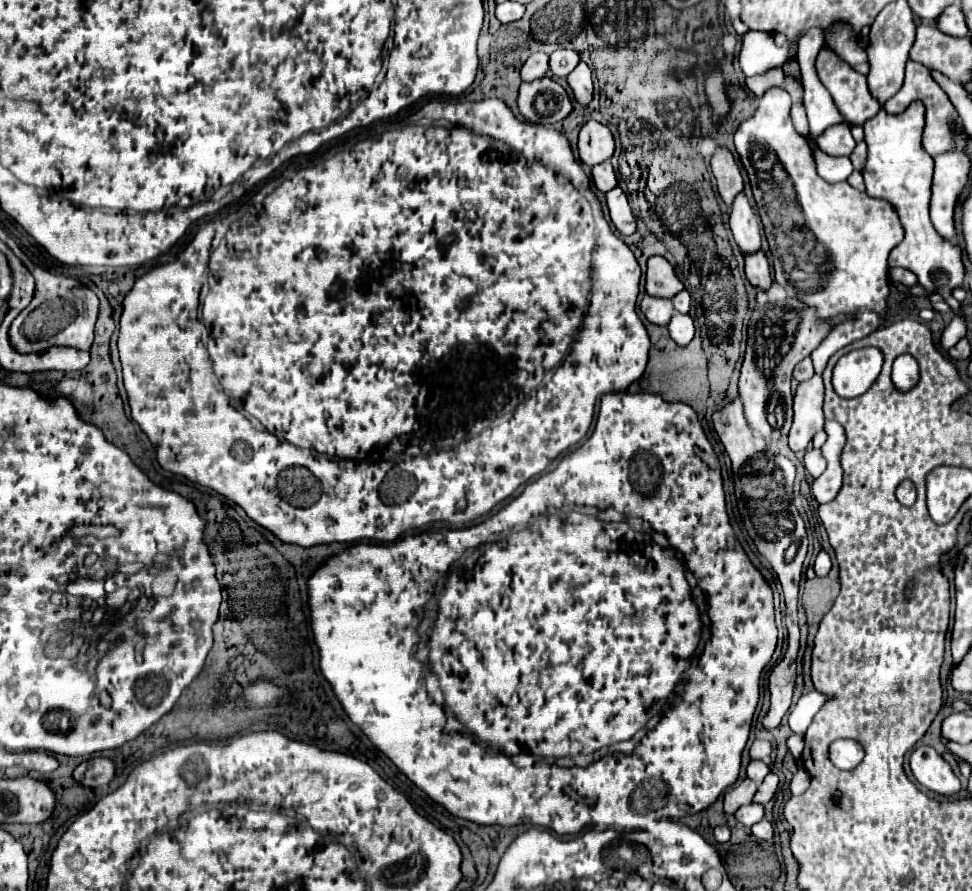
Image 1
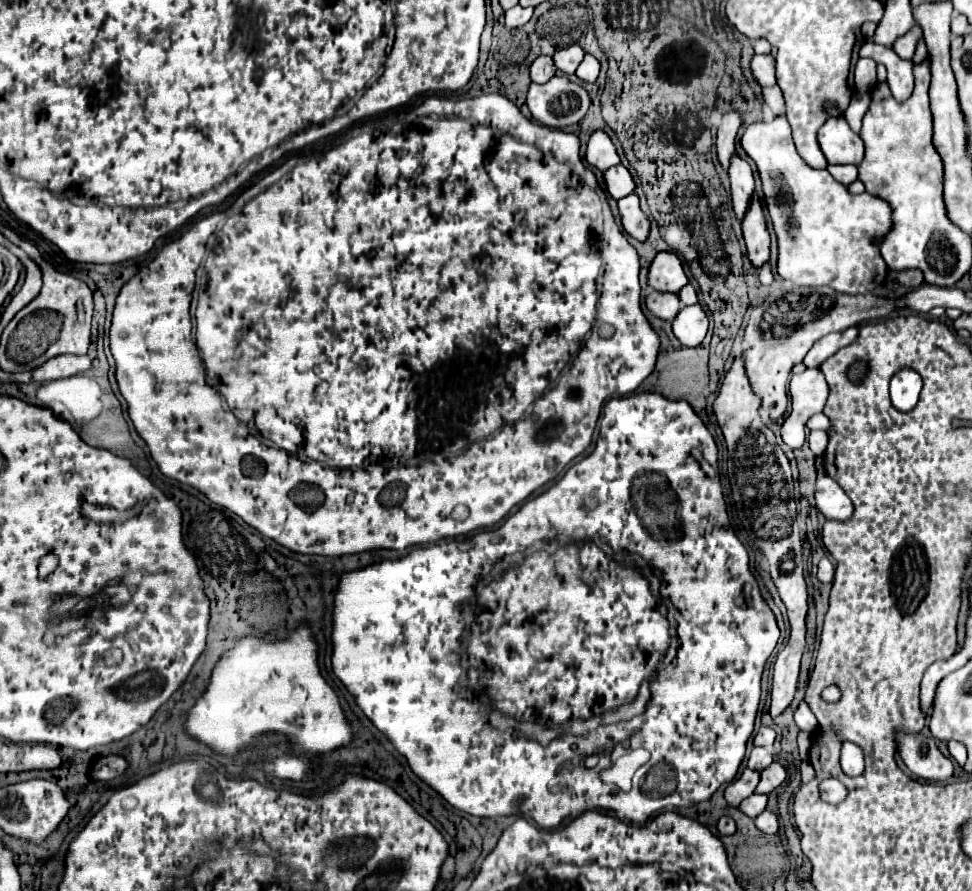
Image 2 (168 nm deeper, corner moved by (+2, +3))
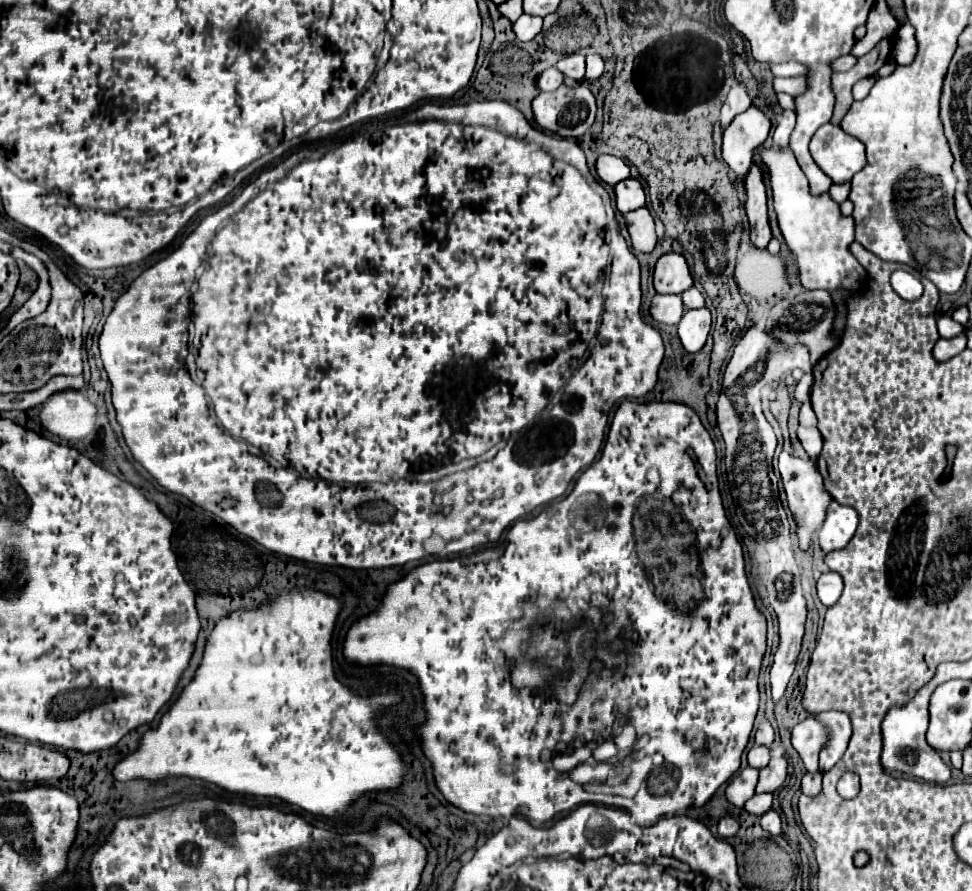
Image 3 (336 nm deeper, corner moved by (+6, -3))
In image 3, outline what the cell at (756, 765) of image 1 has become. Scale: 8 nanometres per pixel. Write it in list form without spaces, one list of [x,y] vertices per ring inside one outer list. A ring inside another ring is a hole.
[[[752,746],[748,752],[748,764],[754,768],[764,768],[770,762],[770,748],[768,746]]]

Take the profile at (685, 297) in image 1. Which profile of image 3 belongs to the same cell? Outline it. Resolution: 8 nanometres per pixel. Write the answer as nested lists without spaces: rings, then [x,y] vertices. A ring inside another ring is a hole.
[[[694,286],[682,294],[682,300],[684,300],[684,308],[686,308],[686,310],[688,310],[688,308],[702,308],[702,306],[704,306],[704,296],[702,296],[700,290],[694,288]]]

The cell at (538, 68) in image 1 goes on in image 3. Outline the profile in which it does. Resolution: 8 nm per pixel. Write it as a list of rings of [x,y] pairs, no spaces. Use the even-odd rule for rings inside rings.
[[[556,68],[544,70],[544,74],[540,74],[540,78],[538,78],[538,88],[542,92],[558,90],[562,84],[564,84],[564,74],[560,74],[560,70],[556,70]]]

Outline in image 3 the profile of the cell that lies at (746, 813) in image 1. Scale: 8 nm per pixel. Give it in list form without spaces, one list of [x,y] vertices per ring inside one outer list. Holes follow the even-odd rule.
[[[756,794],[744,804],[744,810],[750,814],[756,814],[756,816],[762,816],[764,812],[768,812],[772,808],[772,798],[774,798],[772,794]]]

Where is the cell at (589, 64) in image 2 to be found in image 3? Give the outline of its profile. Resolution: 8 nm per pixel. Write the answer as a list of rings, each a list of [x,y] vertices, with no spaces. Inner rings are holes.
[[[590,54],[586,56],[586,78],[594,80],[600,78],[604,72],[604,60],[598,54]]]

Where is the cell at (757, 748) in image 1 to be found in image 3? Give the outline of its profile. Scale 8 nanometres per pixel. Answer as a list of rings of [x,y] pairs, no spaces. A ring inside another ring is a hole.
[[[768,720],[760,722],[758,724],[758,730],[756,730],[756,744],[764,744],[764,746],[770,746],[774,740],[774,730],[770,726]]]

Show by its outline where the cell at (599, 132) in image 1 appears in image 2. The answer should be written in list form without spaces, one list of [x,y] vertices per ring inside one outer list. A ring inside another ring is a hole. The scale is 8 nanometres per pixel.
[[[594,130],[586,146],[586,162],[598,170],[608,170],[620,162],[616,148],[604,130]]]

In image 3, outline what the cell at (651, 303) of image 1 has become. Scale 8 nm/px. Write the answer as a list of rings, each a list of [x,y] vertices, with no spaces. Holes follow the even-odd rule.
[[[656,294],[652,298],[652,306],[650,306],[650,314],[656,322],[662,324],[678,324],[682,314],[684,314],[684,304],[682,298],[676,296],[664,296],[664,294]]]

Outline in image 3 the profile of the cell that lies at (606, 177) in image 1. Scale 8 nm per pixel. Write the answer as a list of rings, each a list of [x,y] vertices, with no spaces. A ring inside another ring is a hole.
[[[636,178],[622,180],[614,186],[614,190],[616,190],[616,204],[622,214],[646,206],[646,194],[644,194],[640,180],[636,180]]]

